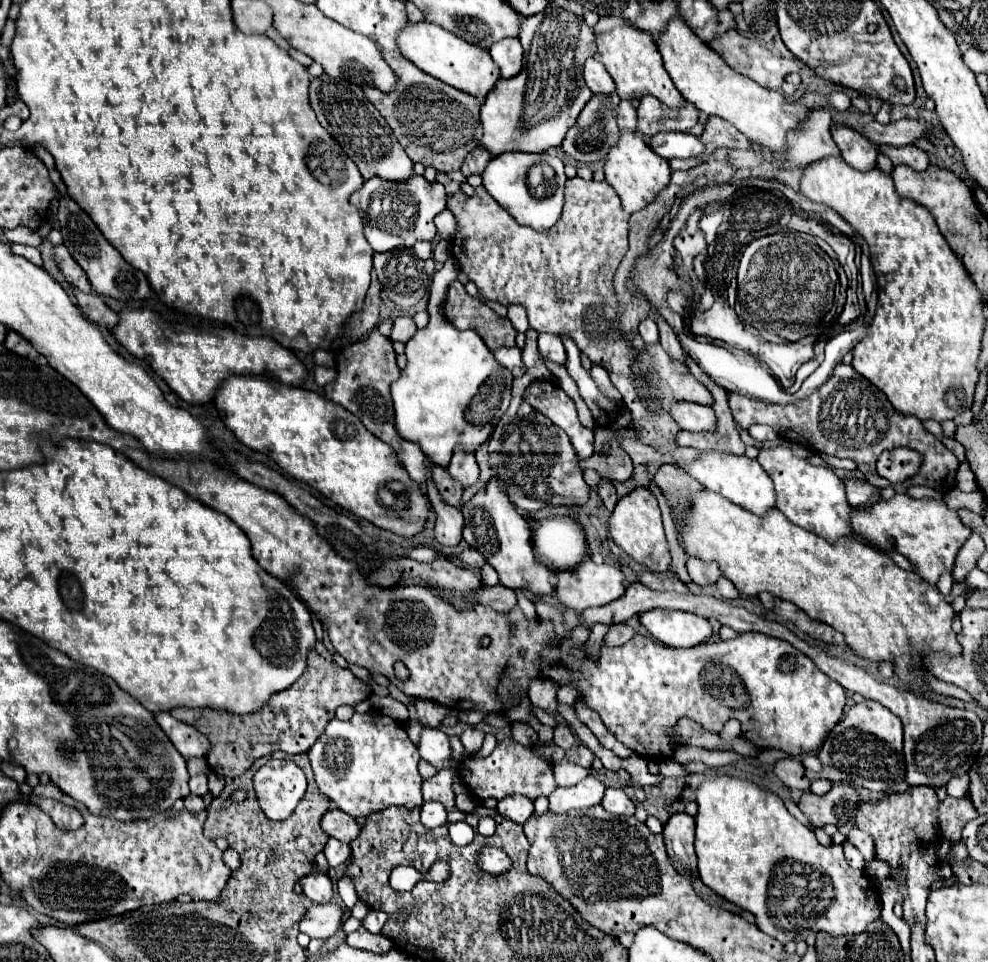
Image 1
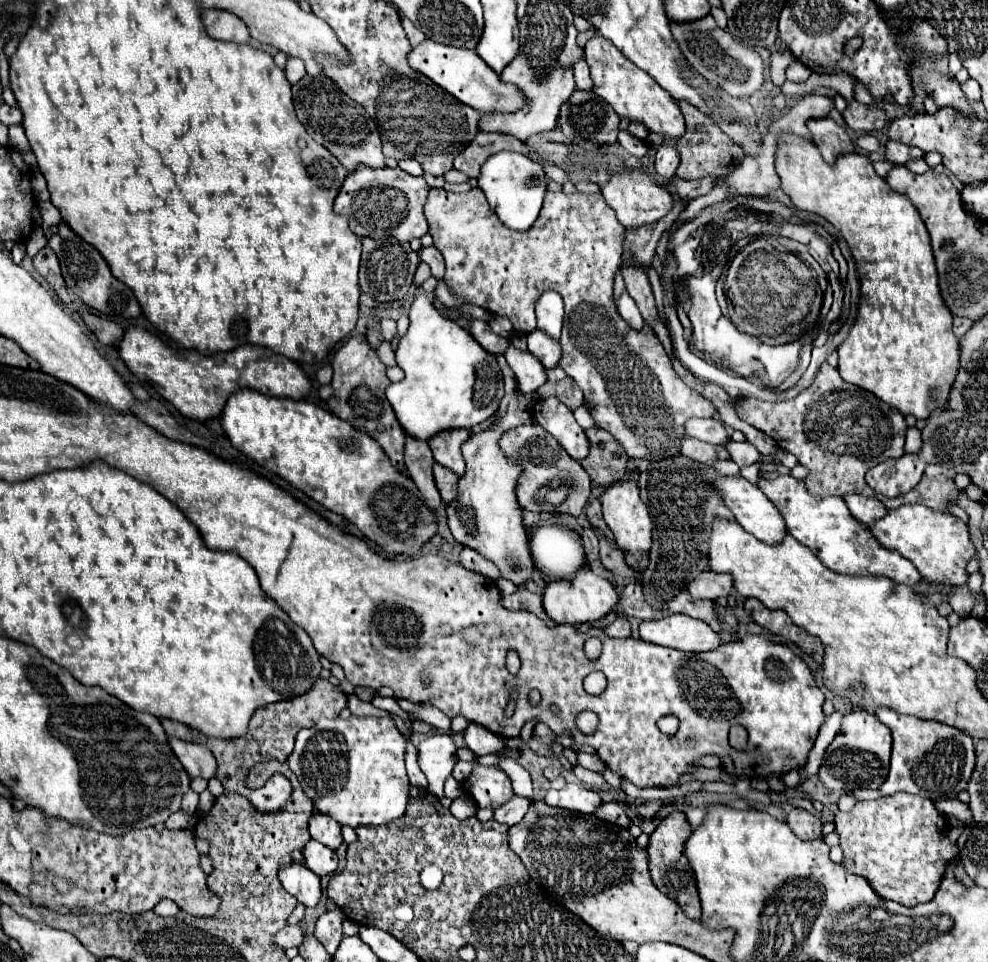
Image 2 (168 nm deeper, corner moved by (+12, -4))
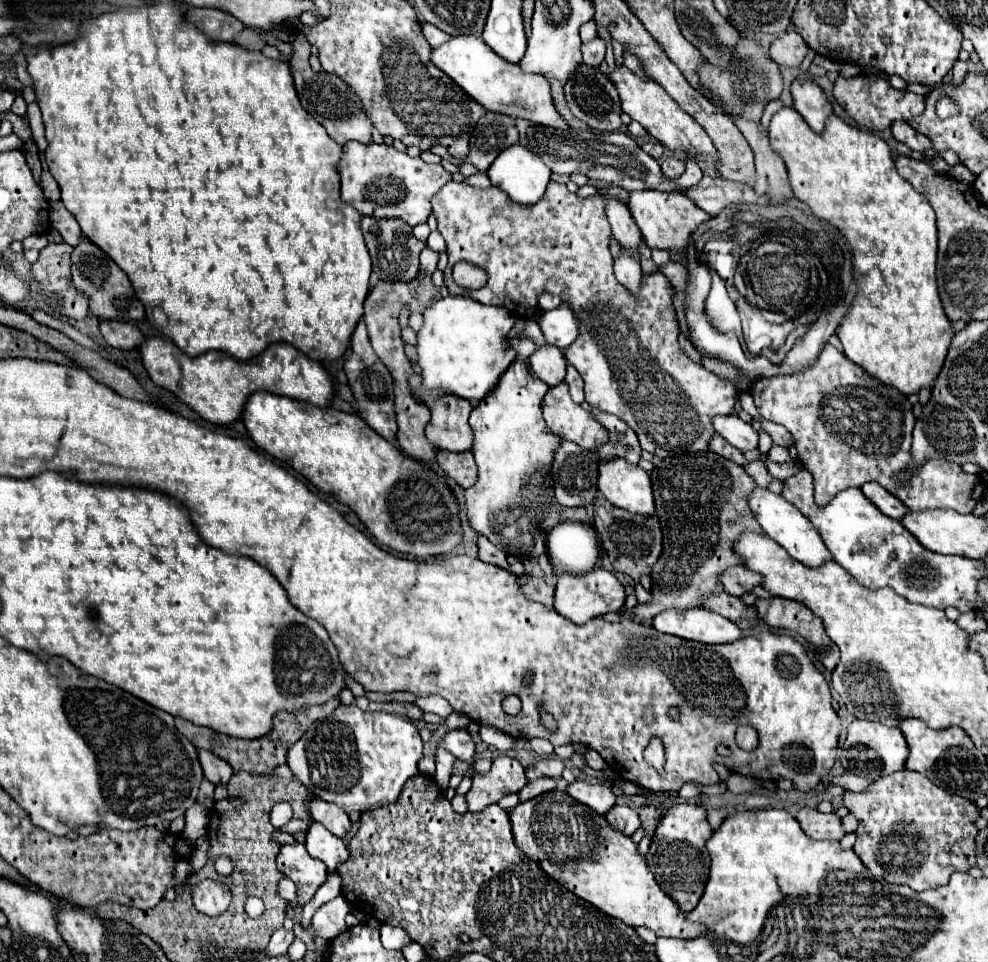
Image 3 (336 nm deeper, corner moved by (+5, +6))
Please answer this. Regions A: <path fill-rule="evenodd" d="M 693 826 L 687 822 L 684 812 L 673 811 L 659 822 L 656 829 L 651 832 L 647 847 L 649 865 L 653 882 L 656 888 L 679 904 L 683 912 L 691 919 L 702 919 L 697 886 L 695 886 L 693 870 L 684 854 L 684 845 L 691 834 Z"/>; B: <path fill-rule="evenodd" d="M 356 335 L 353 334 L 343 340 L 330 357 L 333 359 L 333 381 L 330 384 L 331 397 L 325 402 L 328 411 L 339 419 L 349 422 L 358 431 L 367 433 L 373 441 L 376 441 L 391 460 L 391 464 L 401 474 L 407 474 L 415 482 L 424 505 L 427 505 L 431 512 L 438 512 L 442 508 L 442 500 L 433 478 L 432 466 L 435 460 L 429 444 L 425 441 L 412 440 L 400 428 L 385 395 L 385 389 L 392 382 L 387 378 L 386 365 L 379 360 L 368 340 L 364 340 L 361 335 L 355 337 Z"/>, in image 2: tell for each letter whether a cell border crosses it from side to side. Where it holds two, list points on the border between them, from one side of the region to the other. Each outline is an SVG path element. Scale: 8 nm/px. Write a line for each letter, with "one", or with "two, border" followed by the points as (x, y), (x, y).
A: one
B: two, border (406, 436), (403, 449), (403, 464), (407, 473)

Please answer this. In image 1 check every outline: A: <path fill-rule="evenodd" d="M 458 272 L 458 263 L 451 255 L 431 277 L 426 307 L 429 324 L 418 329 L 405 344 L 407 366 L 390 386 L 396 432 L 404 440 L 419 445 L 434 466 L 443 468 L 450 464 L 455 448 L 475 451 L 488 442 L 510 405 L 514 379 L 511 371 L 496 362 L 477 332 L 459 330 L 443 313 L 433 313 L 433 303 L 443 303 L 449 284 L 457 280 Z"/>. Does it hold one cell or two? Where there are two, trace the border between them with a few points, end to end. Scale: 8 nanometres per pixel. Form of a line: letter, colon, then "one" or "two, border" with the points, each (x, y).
A: one

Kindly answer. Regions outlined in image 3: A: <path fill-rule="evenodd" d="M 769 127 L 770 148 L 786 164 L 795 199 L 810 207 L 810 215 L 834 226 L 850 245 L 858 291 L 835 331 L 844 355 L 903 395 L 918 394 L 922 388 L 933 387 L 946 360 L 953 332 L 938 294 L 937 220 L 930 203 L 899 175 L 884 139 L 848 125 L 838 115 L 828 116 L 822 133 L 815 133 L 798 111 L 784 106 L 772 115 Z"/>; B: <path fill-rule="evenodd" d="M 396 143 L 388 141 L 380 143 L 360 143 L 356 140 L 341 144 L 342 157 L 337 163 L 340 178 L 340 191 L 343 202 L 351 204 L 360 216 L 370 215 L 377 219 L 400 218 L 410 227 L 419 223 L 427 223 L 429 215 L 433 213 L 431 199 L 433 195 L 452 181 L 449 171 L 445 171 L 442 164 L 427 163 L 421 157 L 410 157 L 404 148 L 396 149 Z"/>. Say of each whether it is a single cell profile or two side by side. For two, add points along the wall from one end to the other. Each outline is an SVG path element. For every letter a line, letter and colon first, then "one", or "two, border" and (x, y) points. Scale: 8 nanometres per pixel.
A: one
B: one

